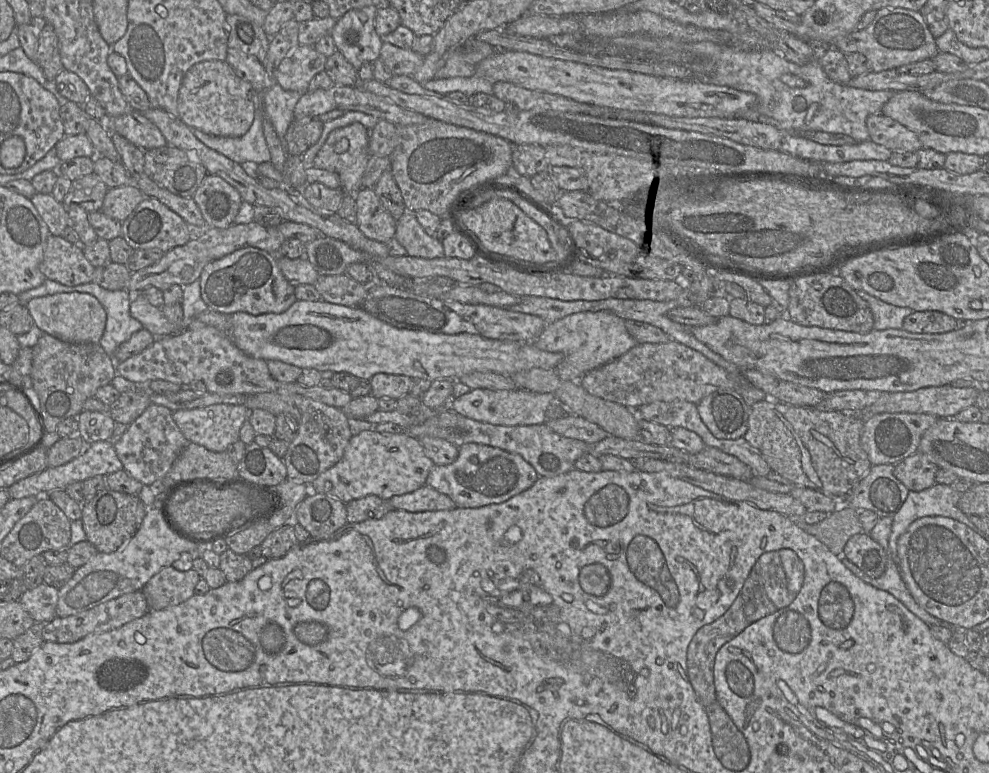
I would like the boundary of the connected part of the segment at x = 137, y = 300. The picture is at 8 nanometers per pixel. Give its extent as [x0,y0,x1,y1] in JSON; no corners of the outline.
[130,292,175,337]

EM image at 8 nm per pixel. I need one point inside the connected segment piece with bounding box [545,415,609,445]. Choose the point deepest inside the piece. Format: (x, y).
(575, 427)

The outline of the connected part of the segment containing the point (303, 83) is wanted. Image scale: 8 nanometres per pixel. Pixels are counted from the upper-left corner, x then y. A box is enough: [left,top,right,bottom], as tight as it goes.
[273,45,326,94]

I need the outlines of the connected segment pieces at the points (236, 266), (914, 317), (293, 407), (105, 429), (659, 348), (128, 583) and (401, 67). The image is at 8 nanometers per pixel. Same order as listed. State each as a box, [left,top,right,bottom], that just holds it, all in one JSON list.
[[199,247,297,314],[903,311,956,333],[244,393,352,483],[78,410,115,444],[578,340,737,410],[56,507,196,617],[379,42,424,75]]

